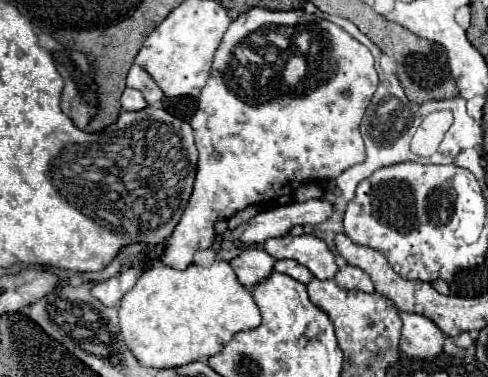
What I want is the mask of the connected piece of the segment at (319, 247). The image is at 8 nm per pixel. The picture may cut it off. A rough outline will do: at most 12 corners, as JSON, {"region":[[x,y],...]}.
{"region":[[315,235],[267,239],[273,259],[293,259],[319,279],[337,273],[333,253]]}

